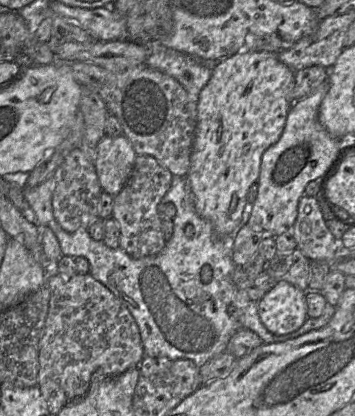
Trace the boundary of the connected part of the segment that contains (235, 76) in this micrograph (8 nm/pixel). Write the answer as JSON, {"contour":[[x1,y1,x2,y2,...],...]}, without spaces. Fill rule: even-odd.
{"contour":[[268,51,236,53,211,68,211,77,201,90,197,104,197,125,187,181,197,213,213,225,219,236,224,237,231,236,233,230,242,224,247,194,258,180,262,155,281,137,293,104,295,71,282,63,277,53]]}

